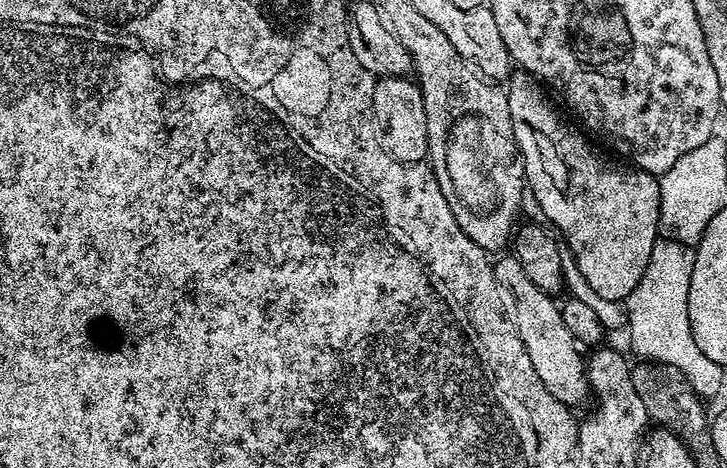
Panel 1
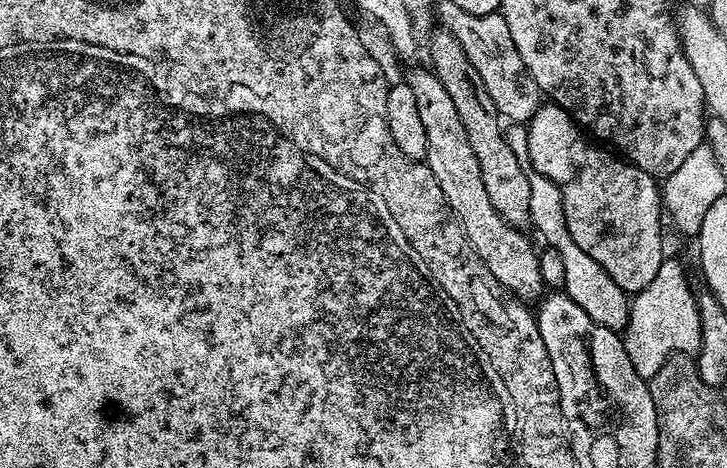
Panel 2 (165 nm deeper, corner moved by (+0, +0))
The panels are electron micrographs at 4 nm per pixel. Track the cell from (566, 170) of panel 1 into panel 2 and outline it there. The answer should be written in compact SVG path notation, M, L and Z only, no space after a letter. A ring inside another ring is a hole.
M551 102L541 103L526 127L528 164L531 171L550 178L550 182L559 186L570 238L574 238L624 292L635 294L650 286L654 274L658 274L658 266L662 266L666 258L664 240L660 237L662 188L657 177L597 146L569 112Z

